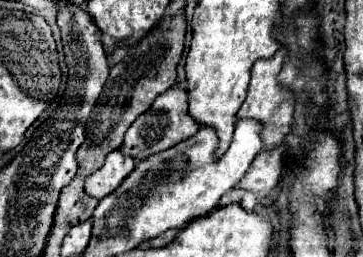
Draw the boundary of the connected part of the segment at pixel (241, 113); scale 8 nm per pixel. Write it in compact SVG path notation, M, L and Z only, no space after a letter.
M279 49L271 59L259 59L253 65L247 99L243 101L241 109L237 111L237 119L259 119L259 123L263 125L263 151L275 149L275 145L279 145L279 141L283 141L283 137L291 131L291 125L293 125L295 97L291 93L287 93L285 89L279 89L279 83L277 83L277 75L283 67L285 57L287 57L285 49Z

